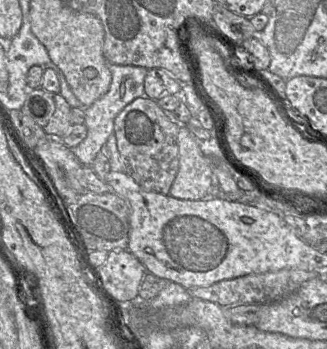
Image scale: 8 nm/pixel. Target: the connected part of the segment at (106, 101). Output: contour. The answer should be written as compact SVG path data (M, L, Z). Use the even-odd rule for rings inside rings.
M108 62L112 74L109 90L92 105L85 108L86 138L73 150L81 165L91 166L96 155L105 146L110 159L111 171L126 173L126 167L118 151L117 139L114 134L114 121L116 116L133 100L145 96L144 80L148 73L145 67L133 65L117 65Z

